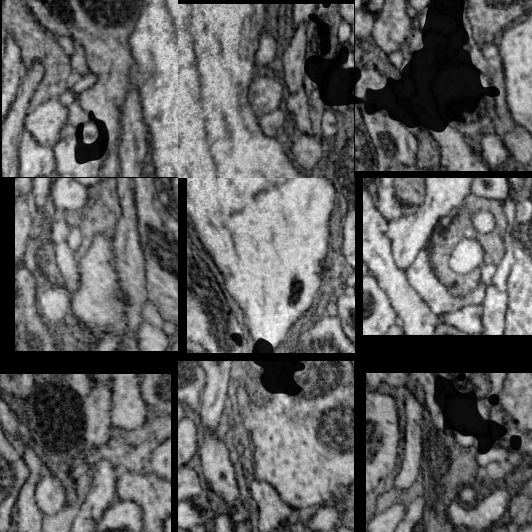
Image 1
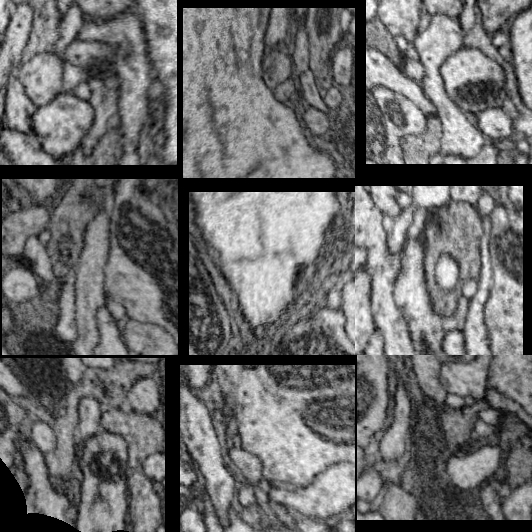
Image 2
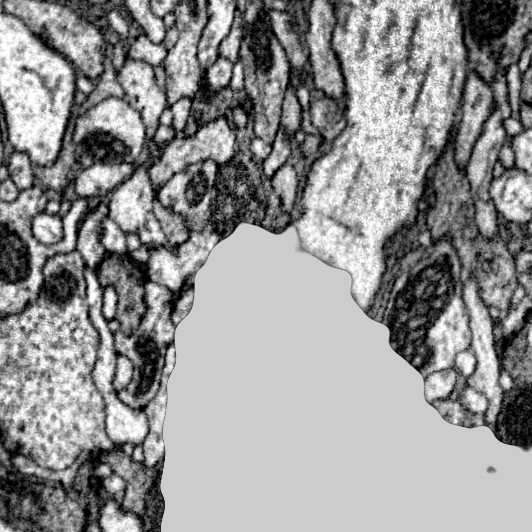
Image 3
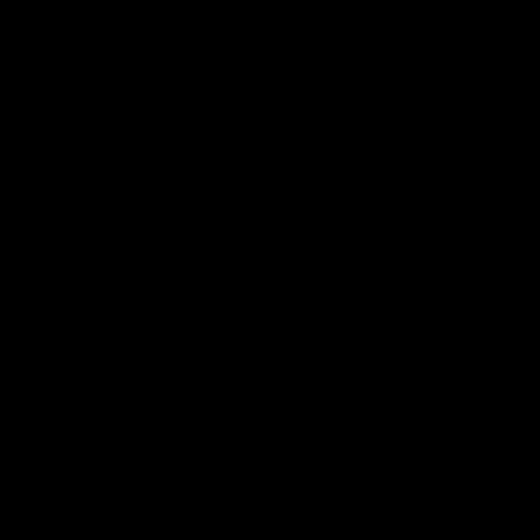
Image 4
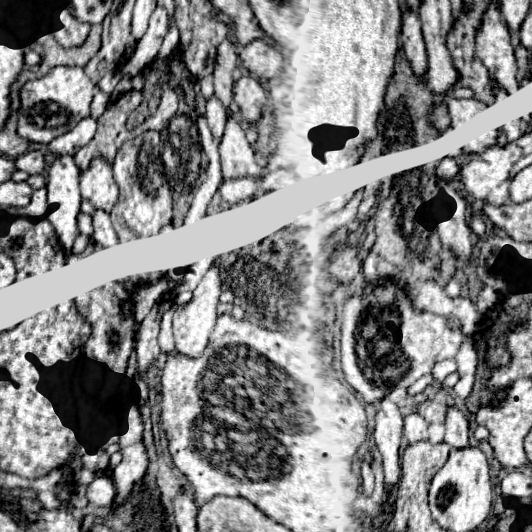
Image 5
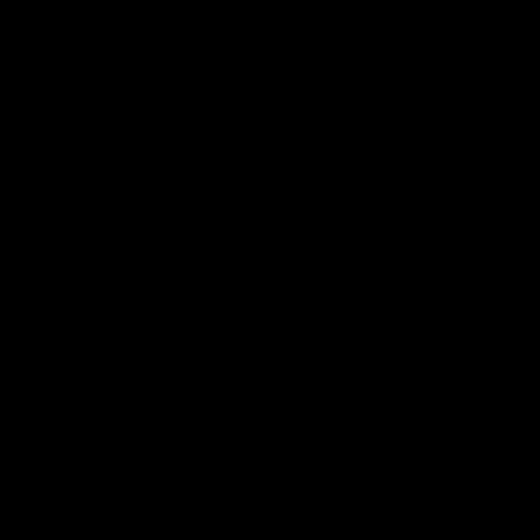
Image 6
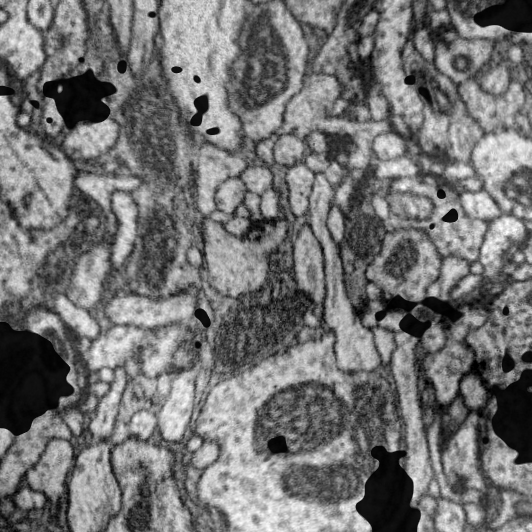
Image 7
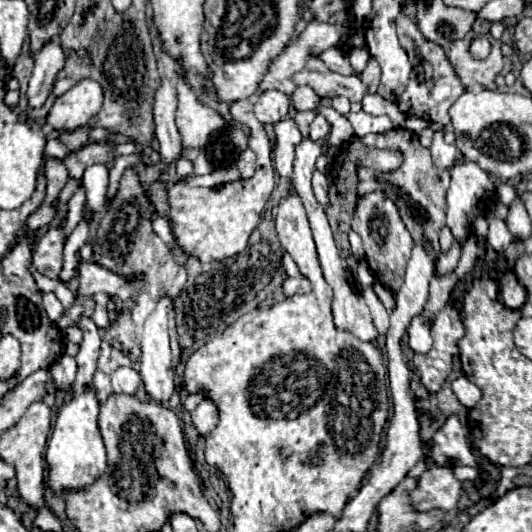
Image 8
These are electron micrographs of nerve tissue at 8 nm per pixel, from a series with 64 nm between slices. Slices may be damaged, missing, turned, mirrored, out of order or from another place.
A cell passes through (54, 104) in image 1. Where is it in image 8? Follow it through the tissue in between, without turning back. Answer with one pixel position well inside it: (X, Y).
(84, 101)

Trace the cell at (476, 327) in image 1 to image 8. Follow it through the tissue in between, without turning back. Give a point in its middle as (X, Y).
(468, 391)

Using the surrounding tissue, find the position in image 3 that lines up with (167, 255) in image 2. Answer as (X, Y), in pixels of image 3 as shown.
(410, 301)

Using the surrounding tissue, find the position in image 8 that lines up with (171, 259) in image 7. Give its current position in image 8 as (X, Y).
(136, 228)

